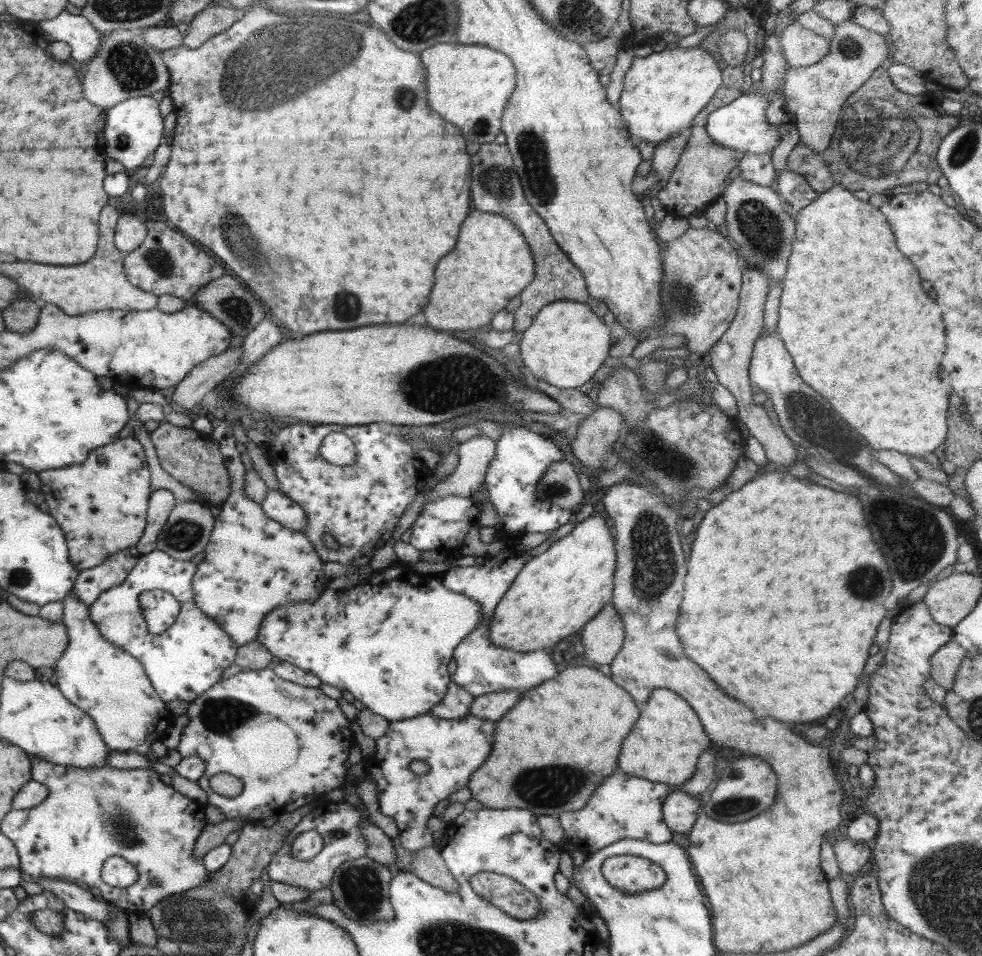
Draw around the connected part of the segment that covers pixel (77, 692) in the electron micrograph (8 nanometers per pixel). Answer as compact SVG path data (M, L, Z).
M74 590L62 602L68 648L56 662L53 682L66 700L90 715L106 746L147 755L150 746L162 740L174 715L156 694L140 662L100 634L89 617L89 606L77 600Z

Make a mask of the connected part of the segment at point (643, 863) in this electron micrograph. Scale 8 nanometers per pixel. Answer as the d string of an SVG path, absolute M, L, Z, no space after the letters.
M639 856L608 857L604 870L607 881L629 895L658 888L666 880L665 870L660 865Z

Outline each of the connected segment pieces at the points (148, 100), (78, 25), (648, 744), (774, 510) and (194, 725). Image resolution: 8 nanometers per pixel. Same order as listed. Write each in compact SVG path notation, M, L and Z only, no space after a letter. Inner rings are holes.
M152 97L130 98L105 111L104 138L108 160L120 162L126 169L142 167L144 160L155 152L162 140L164 119L159 102Z
M65 10L46 22L40 22L40 29L52 40L66 42L71 49L71 58L83 64L90 63L96 55L102 38L87 18Z
M658 688L651 692L648 702L640 712L640 718L624 740L618 766L626 774L634 774L679 789L696 772L700 752L710 746L712 742L704 734L704 728L698 716L694 716L694 710L688 706L688 702L684 702L673 690Z
M768 468L761 472L762 476L750 480L740 490L726 496L724 502L706 512L700 528L696 530L696 540L692 544L692 554L688 560L688 574L684 580L684 600L680 606L680 616L676 622L676 632L684 644L686 656L696 662L710 678L732 698L748 704L756 718L774 718L780 722L810 722L824 718L832 712L844 696L852 694L858 684L858 678L864 670L864 664L870 654L870 646L874 644L874 636L878 632L878 624L886 616L884 600L890 594L892 578L888 564L882 558L882 552L874 544L870 530L866 526L862 504L858 498L824 488L810 480L794 478L792 474L784 474L785 469Z
M261 668L260 670L252 670L249 672L239 671L237 674L230 676L226 679L220 679L215 685L212 685L210 689L206 690L205 693L200 694L196 697L189 705L187 712L190 716L190 721L186 728L182 731L180 743L175 748L182 757L197 756L202 758L205 764L205 773L197 780L197 783L201 788L206 791L208 796L208 804L220 808L222 814L225 814L226 818L236 818L240 816L247 817L247 820L262 822L264 818L273 816L276 818L282 813L290 812L296 809L296 804L301 806L301 804L307 803L313 800L318 795L327 794L333 789L342 787L345 782L345 776L347 775L348 764L348 754L350 754L350 748L355 742L354 733L350 729L350 722L346 718L346 715L342 713L340 706L338 705L338 700L332 699L324 693L320 687L312 688L302 685L297 685L295 682L285 681L283 678L277 676L277 674L270 668ZM226 773L236 776L243 782L243 790L241 794L234 797L221 796L213 792L209 785L209 780L211 776L215 774Z

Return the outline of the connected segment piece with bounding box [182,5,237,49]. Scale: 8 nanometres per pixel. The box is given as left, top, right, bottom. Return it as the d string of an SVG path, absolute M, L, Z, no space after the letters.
M208 5L188 23L188 31L182 34L183 45L190 49L200 48L206 39L224 32L236 20L232 7Z

